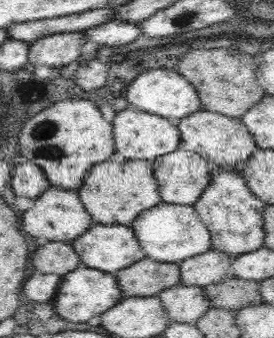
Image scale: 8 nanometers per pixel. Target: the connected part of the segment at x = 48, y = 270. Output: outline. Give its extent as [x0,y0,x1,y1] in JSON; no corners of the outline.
[32,241,80,274]

